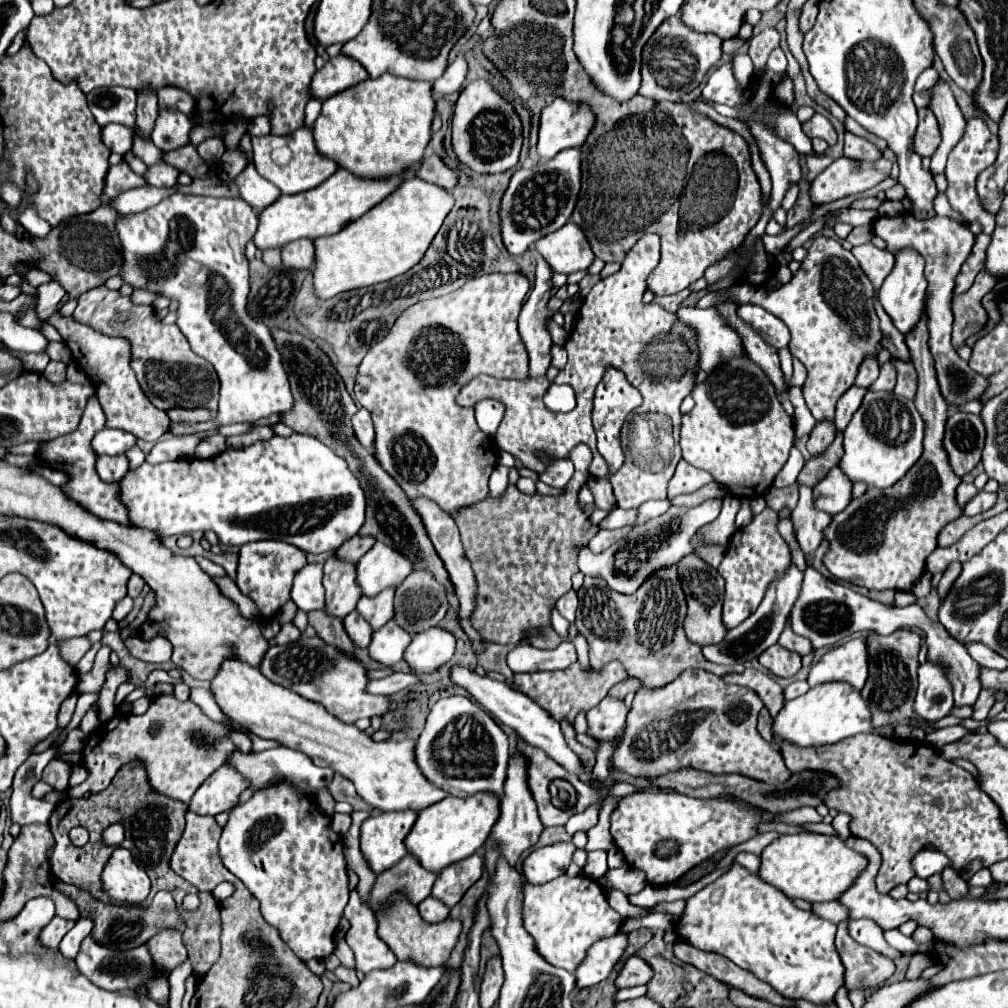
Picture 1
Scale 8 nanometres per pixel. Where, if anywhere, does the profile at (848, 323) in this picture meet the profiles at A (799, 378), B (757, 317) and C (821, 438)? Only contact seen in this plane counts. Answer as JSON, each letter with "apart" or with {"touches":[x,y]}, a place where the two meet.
{"A":{"touches":[804,368]},"B":{"touches":[774,316]},"C":{"touches":[825,421]}}

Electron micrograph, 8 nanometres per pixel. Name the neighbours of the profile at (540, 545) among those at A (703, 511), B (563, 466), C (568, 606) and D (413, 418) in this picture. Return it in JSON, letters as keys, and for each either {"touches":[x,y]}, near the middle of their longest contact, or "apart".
{"A":{"touches":[577,558]},"B":{"touches":[573,470]},"C":{"touches":[561,596]},"D":{"touches":[472,505]}}

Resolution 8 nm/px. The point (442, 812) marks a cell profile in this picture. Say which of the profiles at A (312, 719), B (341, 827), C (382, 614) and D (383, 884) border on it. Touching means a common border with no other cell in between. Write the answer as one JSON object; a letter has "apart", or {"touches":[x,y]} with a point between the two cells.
{"A":{"touches":[432,803]},"B":"apart","C":"apart","D":{"touches":[422,863]}}

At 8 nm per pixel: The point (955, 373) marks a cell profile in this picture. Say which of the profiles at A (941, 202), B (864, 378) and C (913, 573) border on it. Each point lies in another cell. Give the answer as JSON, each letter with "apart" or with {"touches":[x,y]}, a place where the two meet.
{"A":{"touches":[950,218]},"B":"apart","C":{"touches":[933,362]}}

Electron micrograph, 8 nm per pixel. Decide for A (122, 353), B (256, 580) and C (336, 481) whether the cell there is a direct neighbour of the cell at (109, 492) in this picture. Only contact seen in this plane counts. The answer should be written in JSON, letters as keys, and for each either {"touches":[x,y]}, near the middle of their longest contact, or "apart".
{"A":{"touches":[102,410]},"B":"apart","C":{"touches":[126,510]}}

